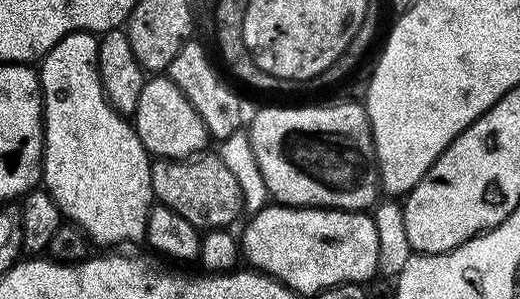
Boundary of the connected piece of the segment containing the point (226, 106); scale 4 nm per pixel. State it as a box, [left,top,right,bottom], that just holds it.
[166,41,246,141]

